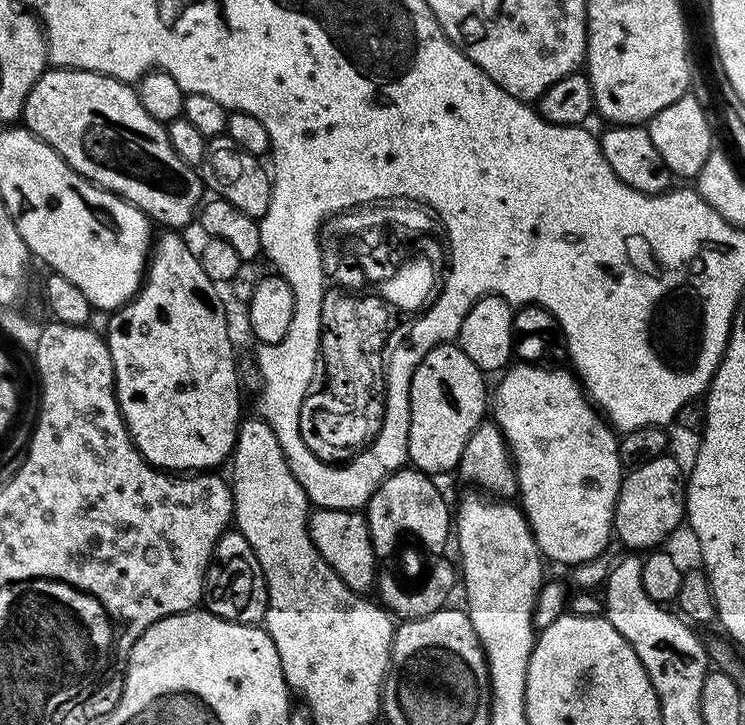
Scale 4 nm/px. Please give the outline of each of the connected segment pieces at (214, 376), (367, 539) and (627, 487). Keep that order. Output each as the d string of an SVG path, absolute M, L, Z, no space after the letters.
M164 230L155 237L154 247L150 252L150 259L146 269L144 282L139 292L115 309L108 320L108 332L106 339L110 358L114 366L114 378L116 379L116 401L120 407L120 413L132 435L134 446L146 458L146 462L153 468L167 470L172 474L199 474L205 470L219 469L219 464L231 457L236 446L236 431L240 429L242 413L240 413L240 380L236 377L236 356L232 353L232 336L228 333L228 320L224 317L224 304L220 301L217 285L206 278L206 270L202 270L200 257L195 251L188 249L188 244L183 240L181 233L176 230Z
M316 508L308 517L308 533L324 561L350 586L350 590L361 594L373 591L378 579L376 559L378 553L372 547L372 535L368 529L368 517L360 510L330 510Z
M665 454L645 464L635 465L629 472L632 473L629 476L627 473L621 479L620 493L616 499L616 513L612 516L615 539L620 539L628 550L659 549L663 545L660 543L686 520L686 480L682 472L680 476L680 464L672 454Z

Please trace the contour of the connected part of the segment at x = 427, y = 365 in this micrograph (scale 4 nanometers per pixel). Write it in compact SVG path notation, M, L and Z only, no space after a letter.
M459 343L439 344L422 362L418 362L418 370L414 370L414 378L410 382L410 446L408 458L411 467L419 472L427 472L433 478L440 478L443 472L459 469L462 449L465 448L470 434L485 419L486 409L490 404L489 389L484 389L485 373L480 371L470 358L460 349Z

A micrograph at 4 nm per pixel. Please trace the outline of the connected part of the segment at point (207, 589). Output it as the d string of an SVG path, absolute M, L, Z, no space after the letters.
M229 530L223 532L212 551L212 562L204 575L203 607L218 618L235 624L263 625L264 615L268 609L268 587L258 566L258 558L246 542L242 533Z

